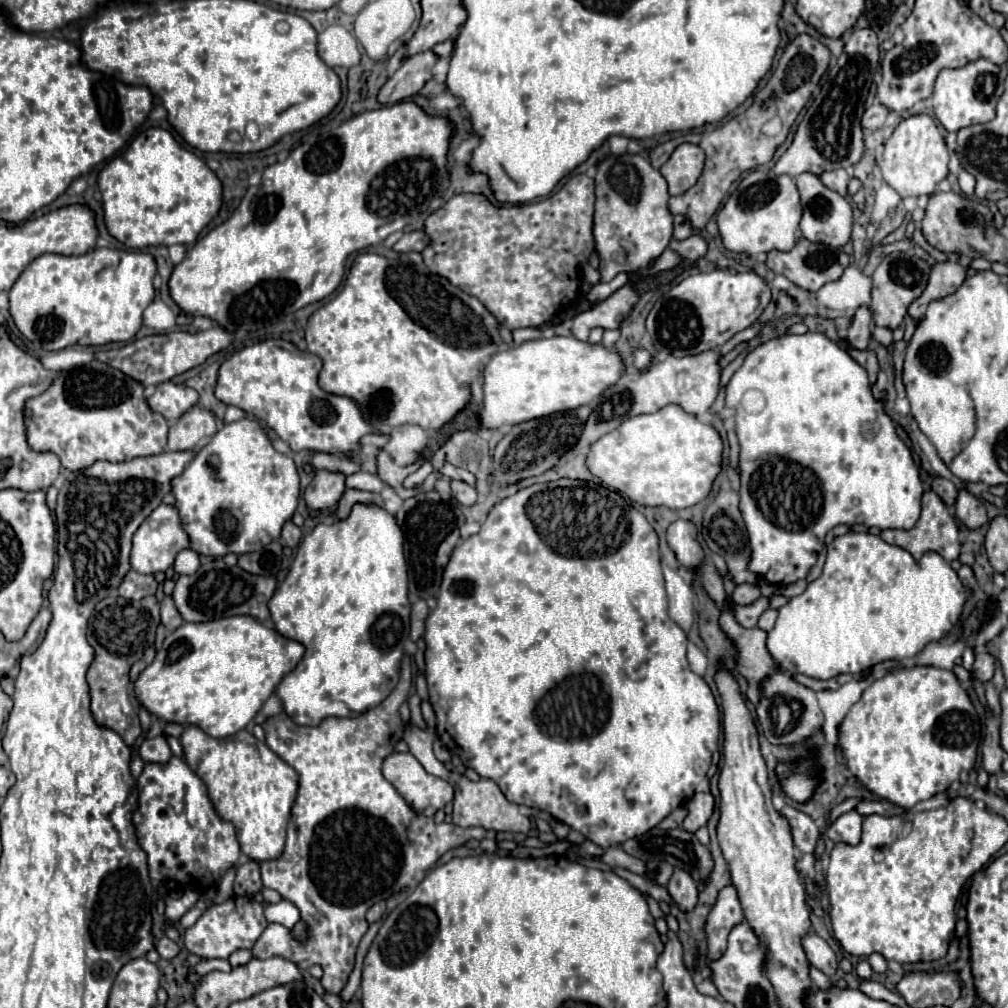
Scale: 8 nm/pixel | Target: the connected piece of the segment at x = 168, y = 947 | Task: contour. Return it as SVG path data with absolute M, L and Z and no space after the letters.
M161 937L157 943L155 943L155 949L159 953L161 959L173 959L177 953L179 953L179 947L175 941L167 939L167 937Z

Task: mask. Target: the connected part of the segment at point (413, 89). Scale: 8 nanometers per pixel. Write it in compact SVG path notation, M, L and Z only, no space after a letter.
M429 49L417 55L411 55L401 69L397 69L389 81L379 91L379 103L393 105L403 99L413 97L421 87L431 79L431 69L439 57Z

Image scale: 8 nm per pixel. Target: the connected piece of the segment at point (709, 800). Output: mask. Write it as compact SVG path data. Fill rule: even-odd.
M695 793L687 801L689 815L683 821L683 829L695 833L699 827L707 825L709 817L713 815L713 807L715 807L715 799L713 799L711 793Z

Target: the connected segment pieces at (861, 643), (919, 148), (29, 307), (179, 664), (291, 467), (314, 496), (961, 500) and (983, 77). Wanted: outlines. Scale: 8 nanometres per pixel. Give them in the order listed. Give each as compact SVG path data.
M847 533L829 543L827 561L819 579L779 609L777 623L769 631L767 649L787 671L815 679L861 673L885 659L915 657L927 643L939 641L959 621L963 603L965 587L941 555L925 553L917 561L909 551L885 543L879 535Z
M923 113L911 115L895 127L893 135L885 141L879 169L887 185L891 185L901 197L911 197L911 195L931 195L935 185L947 177L949 173L947 163L949 151L945 147L943 135L939 133L933 117Z
M97 247L79 257L45 253L29 263L11 287L11 317L19 331L45 351L65 349L75 343L129 341L141 329L145 307L155 299L155 273L155 257L143 251Z
M235 615L205 623L183 623L165 637L163 647L155 655L155 661L147 665L135 681L135 697L143 707L149 709L149 713L163 721L197 725L211 737L225 739L245 729L253 721L283 675L291 673L301 661L303 653L305 647L299 641L279 635L275 629L265 627L261 621L249 615Z
M239 419L239 421L233 421L233 423L227 423L223 425L223 429L219 429L211 439L209 443L197 453L197 457L185 467L185 471L173 479L173 495L177 497L177 509L179 509L179 515L181 515L181 523L183 523L183 529L187 531L189 539L191 539L191 549L195 549L197 553L203 553L203 555L209 555L209 557L223 557L227 553L235 553L235 555L243 555L243 553L251 553L251 551L259 551L263 549L265 545L269 545L271 541L279 539L281 535L281 527L285 521L291 519L291 515L295 513L297 509L297 499L299 499L299 473L297 473L297 467L293 463L291 457L279 453L273 443L269 441L269 437L265 435L265 431L261 429L259 421L257 419Z
M315 469L313 481L305 489L305 501L309 505L311 515L325 513L335 507L339 495L345 491L345 475L327 469Z
M961 489L957 503L955 503L955 517L967 527L967 529L979 529L987 523L985 505L981 499L971 495L969 491Z
M977 59L959 69L943 69L935 81L933 89L933 111L935 117L947 131L959 131L969 125L987 123L995 117L995 105L1003 95L1003 75L1001 67L987 59Z

